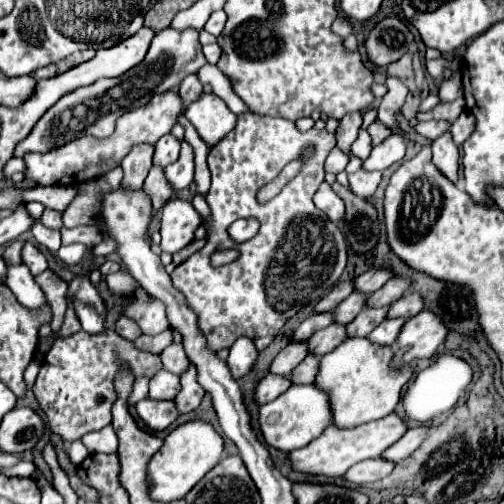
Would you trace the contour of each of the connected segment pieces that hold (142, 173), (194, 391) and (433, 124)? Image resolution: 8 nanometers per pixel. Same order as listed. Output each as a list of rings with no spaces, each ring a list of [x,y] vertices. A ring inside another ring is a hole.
[[[136,145],[128,153],[128,157],[122,161],[124,169],[124,179],[122,179],[122,189],[138,191],[144,183],[144,177],[148,175],[148,169],[152,167],[152,145]]]
[[[190,365],[190,369],[184,375],[180,375],[180,383],[182,383],[182,389],[176,395],[174,403],[180,413],[190,413],[200,405],[200,401],[204,397],[204,389],[196,381],[196,367],[194,365]]]
[[[430,121],[430,123],[420,123],[420,125],[416,125],[414,127],[420,135],[424,135],[424,137],[428,137],[428,139],[434,139],[434,137],[438,137],[440,133],[444,133],[446,129],[448,129],[448,123],[444,123],[444,121]]]

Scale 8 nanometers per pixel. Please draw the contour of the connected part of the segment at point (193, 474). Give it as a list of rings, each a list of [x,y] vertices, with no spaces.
[[[188,421],[178,425],[166,439],[148,467],[150,497],[156,501],[174,501],[184,497],[212,467],[218,465],[224,449],[222,437],[206,421]]]

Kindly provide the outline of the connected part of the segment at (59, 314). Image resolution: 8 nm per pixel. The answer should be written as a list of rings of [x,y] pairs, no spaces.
[[[46,269],[44,273],[40,273],[38,277],[34,277],[36,283],[42,287],[48,305],[52,309],[52,331],[58,331],[62,327],[64,321],[64,311],[66,311],[66,293],[68,293],[68,283],[64,283],[60,277],[56,277],[50,269]]]

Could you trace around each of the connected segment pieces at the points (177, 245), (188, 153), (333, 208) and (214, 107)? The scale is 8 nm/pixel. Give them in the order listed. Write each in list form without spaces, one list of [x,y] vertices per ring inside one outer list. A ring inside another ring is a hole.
[[[172,199],[162,209],[162,253],[176,253],[194,239],[194,231],[200,225],[200,215],[190,201]]]
[[[182,141],[180,159],[176,163],[164,167],[164,175],[166,175],[168,183],[172,183],[174,191],[182,191],[194,181],[194,153],[186,141]]]
[[[324,181],[318,189],[318,193],[314,195],[314,203],[318,209],[322,209],[334,223],[344,219],[344,201],[332,191],[332,187]]]
[[[202,93],[200,99],[188,107],[186,117],[196,127],[198,135],[208,143],[208,147],[218,145],[226,137],[226,133],[236,127],[238,121],[228,105],[214,93]]]

